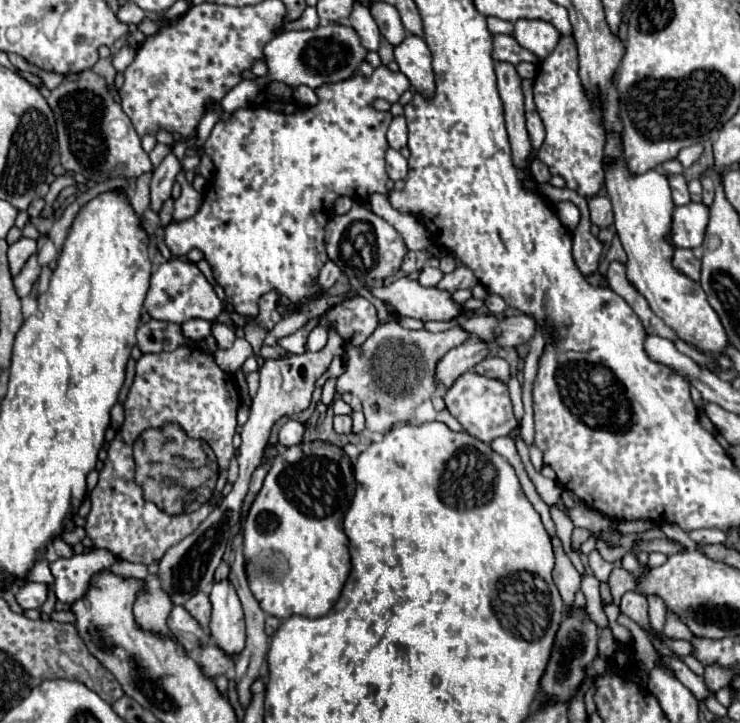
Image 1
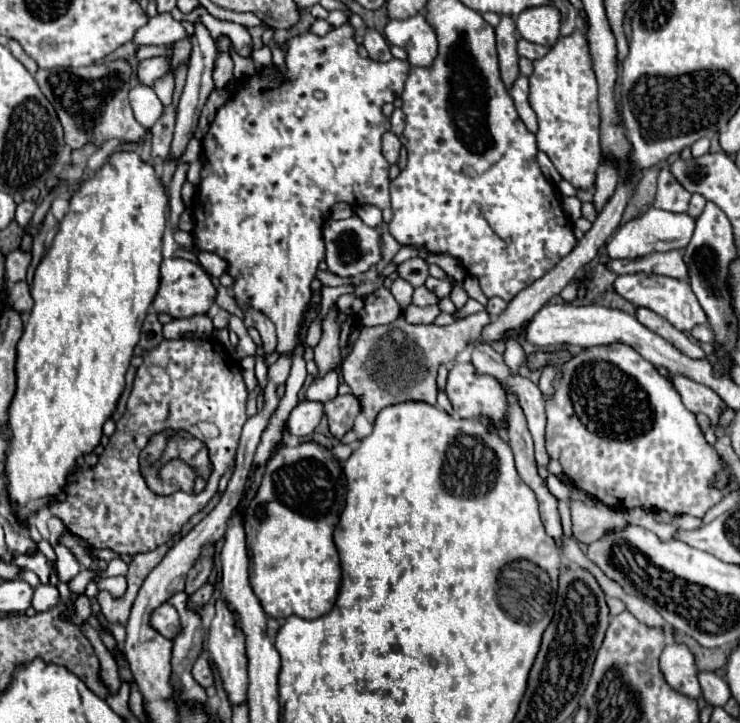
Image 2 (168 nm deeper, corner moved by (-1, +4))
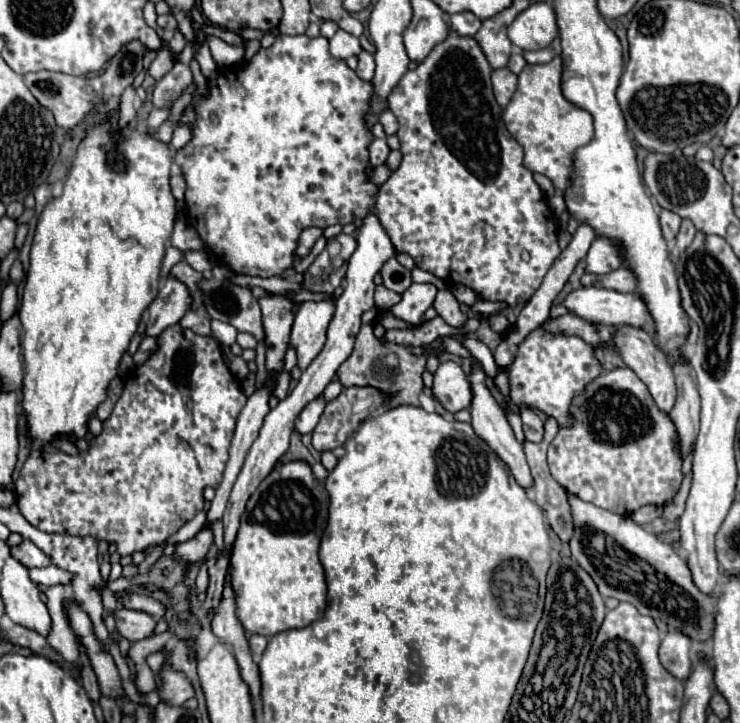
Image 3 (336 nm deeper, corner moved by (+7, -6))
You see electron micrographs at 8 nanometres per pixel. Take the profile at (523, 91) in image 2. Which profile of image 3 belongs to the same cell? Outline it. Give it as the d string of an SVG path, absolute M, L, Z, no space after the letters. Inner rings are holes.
M506 67L494 69L492 71L492 87L494 87L494 97L496 97L498 105L506 107L506 103L510 101L510 95L516 91L516 75Z

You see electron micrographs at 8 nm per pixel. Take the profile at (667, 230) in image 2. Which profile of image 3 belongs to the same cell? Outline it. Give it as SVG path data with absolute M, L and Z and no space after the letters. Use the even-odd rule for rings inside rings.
M598 237L586 255L586 273L594 273L594 275L602 275L602 273L610 273L614 269L618 269L622 265L622 253L616 241L606 239L606 237Z

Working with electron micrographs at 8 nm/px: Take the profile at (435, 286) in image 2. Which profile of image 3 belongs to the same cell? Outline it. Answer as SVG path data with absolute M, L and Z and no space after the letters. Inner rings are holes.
M412 283L402 293L402 301L394 305L390 311L398 319L404 319L408 323L420 323L424 311L434 303L436 291L438 289L432 283Z

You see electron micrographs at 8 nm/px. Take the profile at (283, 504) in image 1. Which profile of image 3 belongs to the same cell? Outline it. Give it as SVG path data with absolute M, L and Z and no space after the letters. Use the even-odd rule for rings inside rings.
M290 461L272 469L248 499L230 557L230 585L236 599L236 617L246 633L272 637L288 629L308 627L324 615L326 581L318 559L318 545L326 527L326 503L328 495L324 485L316 481L310 465L304 461Z

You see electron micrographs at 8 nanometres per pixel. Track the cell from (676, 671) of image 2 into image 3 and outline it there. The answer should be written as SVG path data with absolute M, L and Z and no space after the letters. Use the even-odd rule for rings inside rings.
M668 631L660 645L662 665L678 679L686 681L686 671L690 671L690 637L680 631Z

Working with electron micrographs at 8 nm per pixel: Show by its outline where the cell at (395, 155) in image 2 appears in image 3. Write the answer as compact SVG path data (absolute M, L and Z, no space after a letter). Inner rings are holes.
M372 139L368 151L370 151L370 165L372 167L378 167L378 165L386 163L386 157L390 153L390 147L386 145L386 139Z

